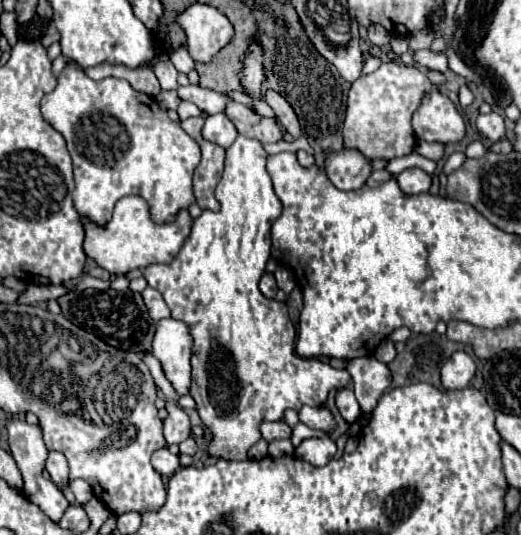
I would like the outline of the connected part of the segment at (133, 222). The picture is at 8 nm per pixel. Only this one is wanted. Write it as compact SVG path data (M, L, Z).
M137 195L119 199L113 209L111 221L107 221L105 225L97 225L89 221L89 217L85 215L81 217L81 223L85 227L85 241L83 241L85 255L93 259L97 267L115 275L125 275L133 269L145 269L153 263L171 263L173 257L181 251L185 237L191 231L191 219L187 211L181 211L175 223L171 225L157 225L149 217L147 203Z

